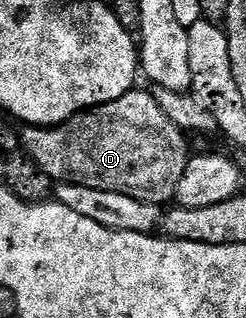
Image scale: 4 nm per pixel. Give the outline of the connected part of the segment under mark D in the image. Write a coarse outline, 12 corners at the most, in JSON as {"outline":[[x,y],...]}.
{"outline":[[150,91],[23,128],[51,182],[165,206],[187,134]]}

